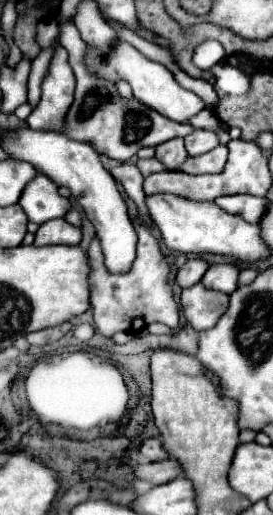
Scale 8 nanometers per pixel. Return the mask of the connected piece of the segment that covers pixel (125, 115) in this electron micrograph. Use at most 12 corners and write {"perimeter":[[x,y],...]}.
{"perimeter":[[73,21],[59,23],[77,77],[61,131],[127,161],[141,147],[185,137],[169,121],[81,65]]}

